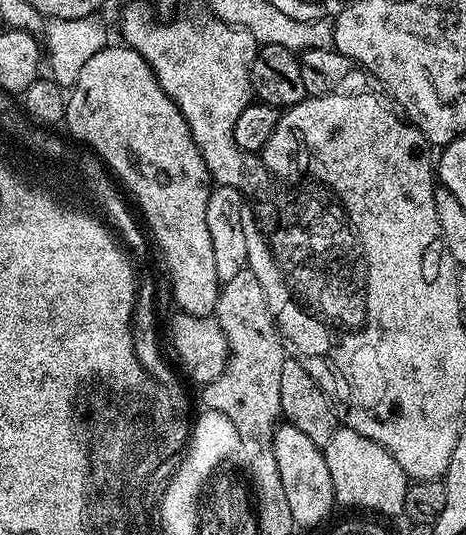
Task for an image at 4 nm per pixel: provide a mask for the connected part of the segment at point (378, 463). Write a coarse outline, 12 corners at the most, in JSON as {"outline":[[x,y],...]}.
{"outline":[[339,427],[334,498],[401,517],[410,482],[379,443]]}

